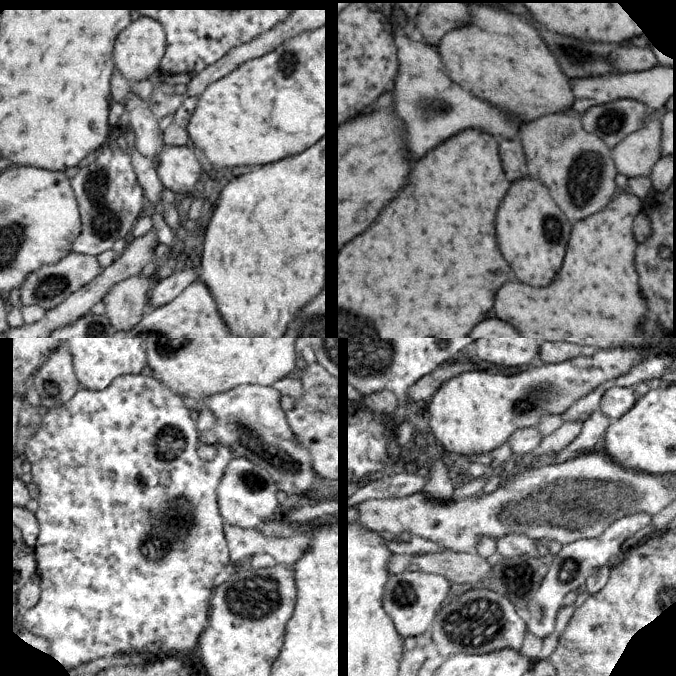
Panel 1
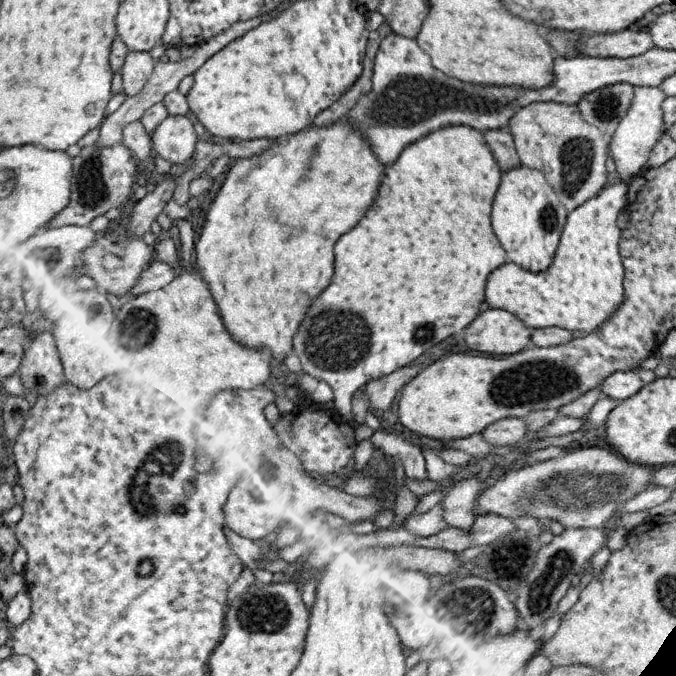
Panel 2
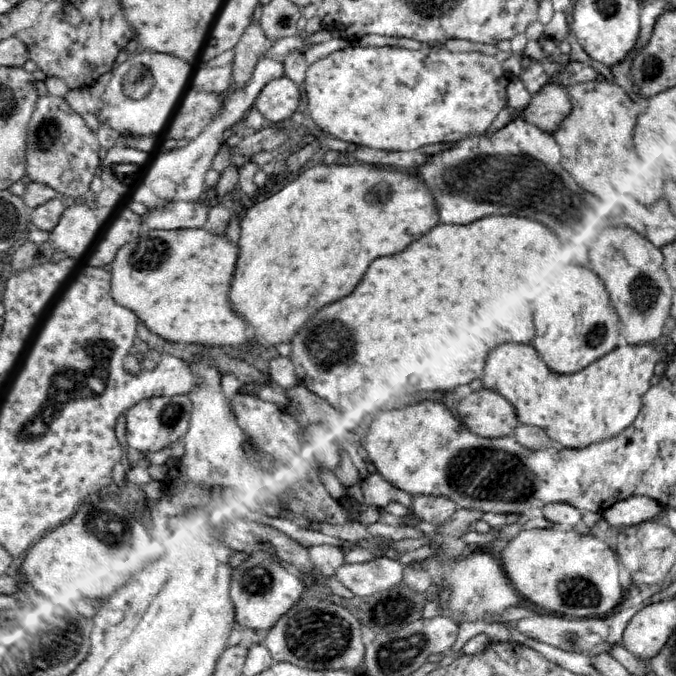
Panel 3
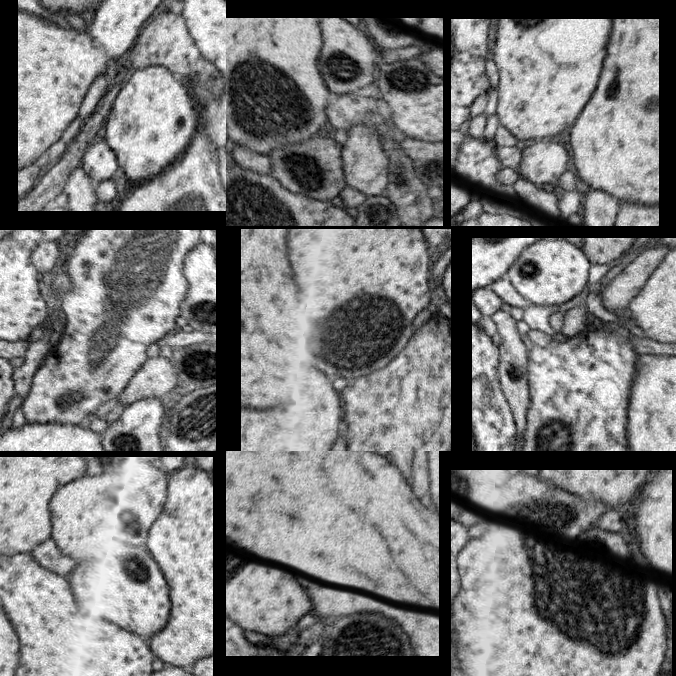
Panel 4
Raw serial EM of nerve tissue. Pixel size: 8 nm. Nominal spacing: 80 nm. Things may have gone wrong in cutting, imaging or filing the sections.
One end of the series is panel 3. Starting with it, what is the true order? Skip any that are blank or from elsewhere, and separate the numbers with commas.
3, 2, 1, 4

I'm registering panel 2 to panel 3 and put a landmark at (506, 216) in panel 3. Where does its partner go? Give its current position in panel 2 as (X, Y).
(424, 139)

